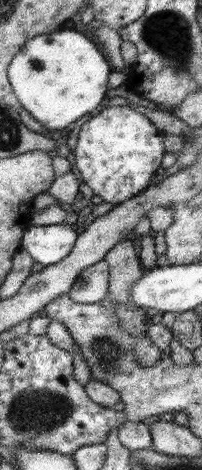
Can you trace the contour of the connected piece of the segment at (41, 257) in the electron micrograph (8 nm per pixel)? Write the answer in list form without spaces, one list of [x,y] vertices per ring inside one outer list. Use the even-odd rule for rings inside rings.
[[[64,222],[57,225],[31,225],[24,230],[20,247],[32,258],[35,267],[40,269],[62,261],[71,252],[76,237],[71,225]]]

